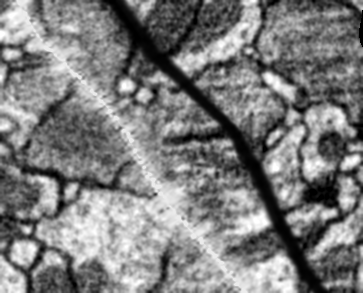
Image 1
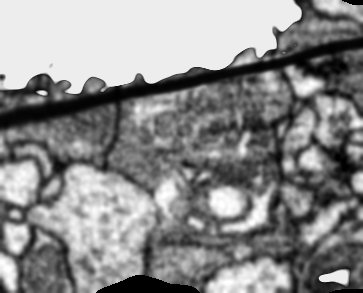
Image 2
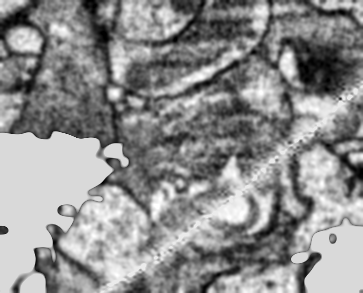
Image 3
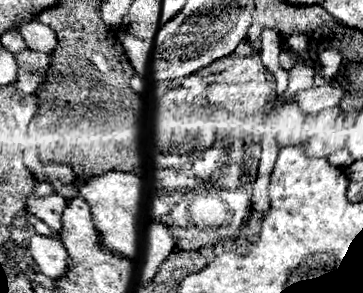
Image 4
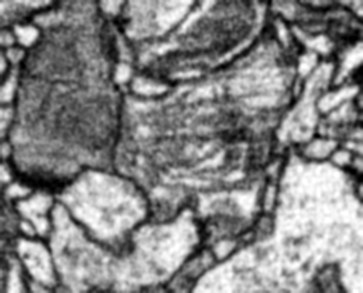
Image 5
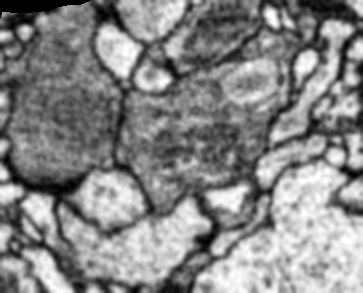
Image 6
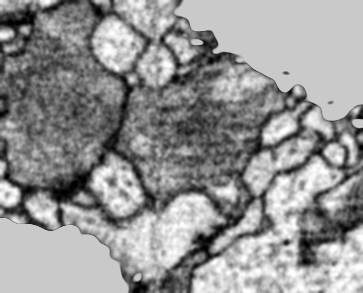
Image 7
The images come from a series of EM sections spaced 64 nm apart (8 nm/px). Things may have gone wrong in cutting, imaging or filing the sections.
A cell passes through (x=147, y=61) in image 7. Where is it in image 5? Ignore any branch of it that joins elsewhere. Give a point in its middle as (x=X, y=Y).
(x=142, y=84)

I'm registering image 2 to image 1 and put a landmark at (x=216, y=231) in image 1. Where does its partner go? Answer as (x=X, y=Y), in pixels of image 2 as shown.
(x=205, y=232)

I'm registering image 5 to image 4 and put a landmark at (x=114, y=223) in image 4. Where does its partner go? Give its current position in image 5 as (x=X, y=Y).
(x=86, y=221)

